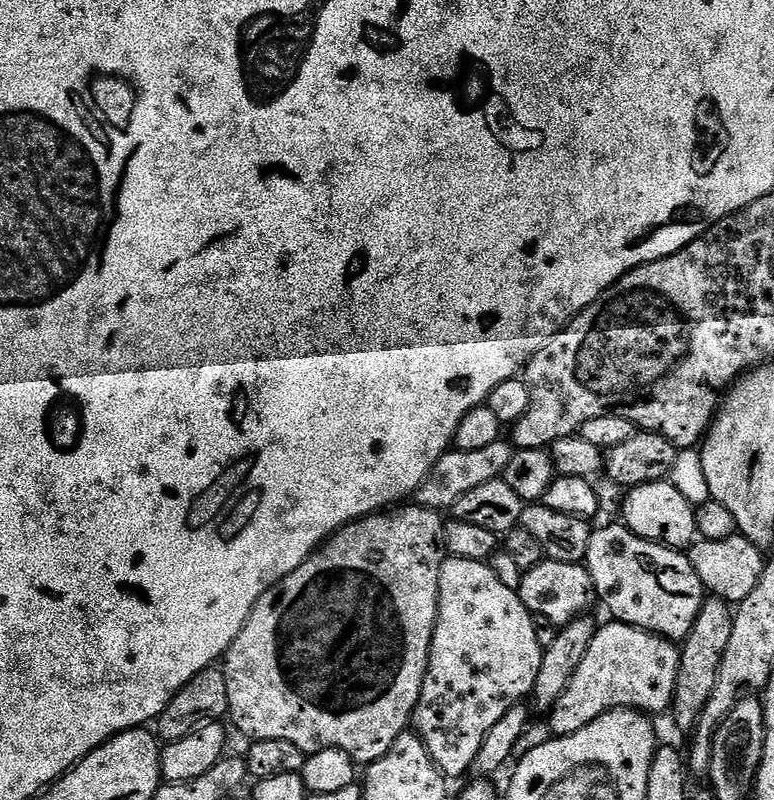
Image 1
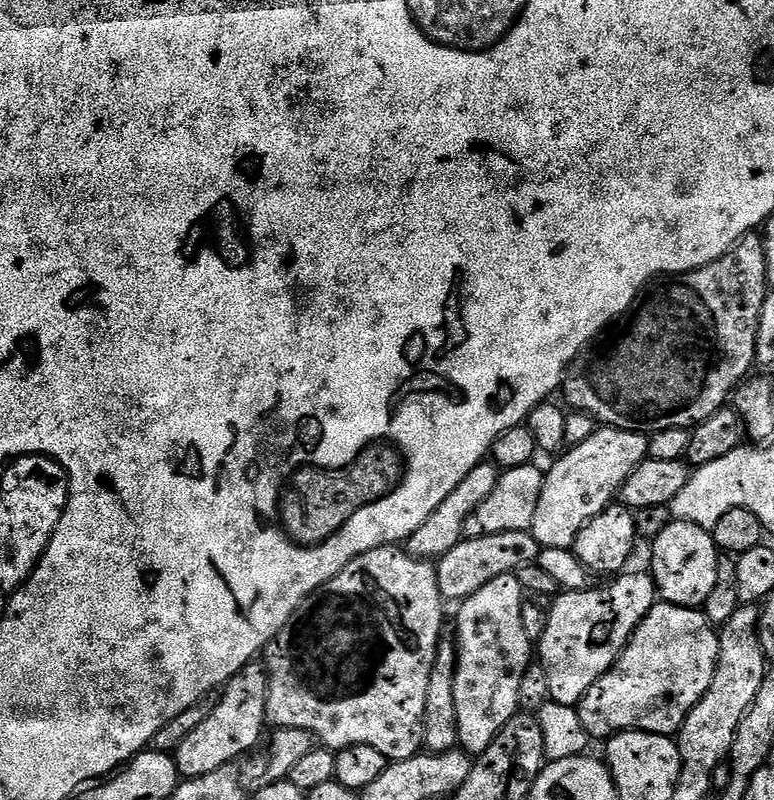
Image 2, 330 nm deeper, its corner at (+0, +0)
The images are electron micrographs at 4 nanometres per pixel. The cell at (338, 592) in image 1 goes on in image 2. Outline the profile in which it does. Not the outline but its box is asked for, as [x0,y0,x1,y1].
[266,544,445,762]

